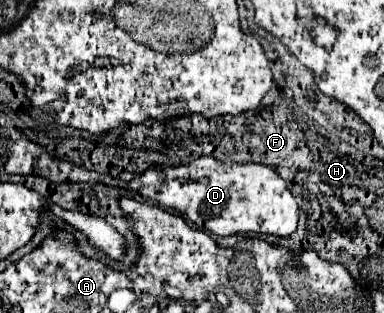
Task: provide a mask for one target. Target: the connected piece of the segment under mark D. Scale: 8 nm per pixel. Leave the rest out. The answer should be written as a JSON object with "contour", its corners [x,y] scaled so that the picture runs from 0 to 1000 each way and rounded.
{"contour":[[[523,498],[523,505],[513,505],[513,518],[497,518],[497,524],[487,524],[487,530],[456,530],[451,543],[440,543],[440,537],[409,537],[409,530],[398,530],[398,537],[388,537],[372,562],[367,562],[367,594],[346,594],[367,626],[378,626],[378,633],[388,633],[388,639],[398,639],[398,645],[409,645],[409,652],[424,652],[424,658],[440,658],[440,665],[451,665],[451,671],[461,671],[461,677],[471,677],[482,696],[492,696],[513,728],[523,728],[523,735],[534,735],[534,741],[549,741],[549,748],[565,748],[565,754],[602,754],[602,748],[711,748],[711,754],[753,754],[753,748],[763,748],[768,741],[768,728],[773,728],[773,703],[779,703],[779,671],[773,671],[773,645],[768,645],[768,633],[763,633],[763,620],[753,613],[753,601],[747,601],[747,588],[716,556],[716,543],[706,543],[706,537],[695,537],[695,530],[685,530],[685,524],[576,524],[576,518],[565,518],[560,505],[544,505],[544,498]]]}

